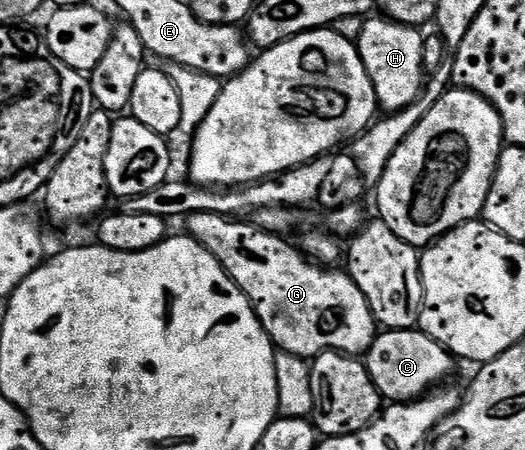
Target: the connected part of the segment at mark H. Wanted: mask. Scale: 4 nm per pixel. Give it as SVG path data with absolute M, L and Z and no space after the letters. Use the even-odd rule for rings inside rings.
M370 18L362 25L362 33L356 41L358 53L372 78L376 90L378 107L383 113L393 114L412 106L424 89L424 36L417 27L409 24L398 24L395 20Z

